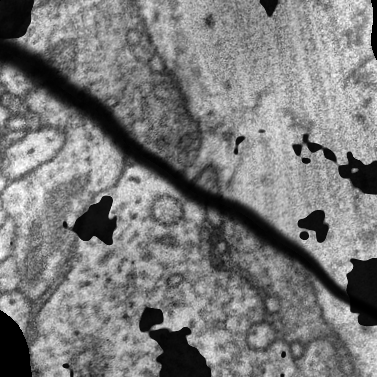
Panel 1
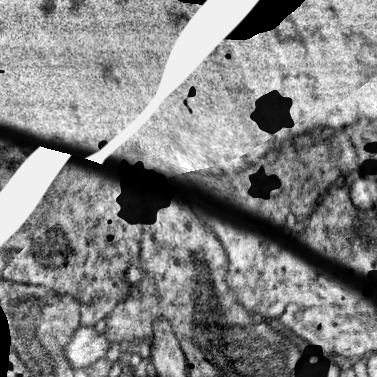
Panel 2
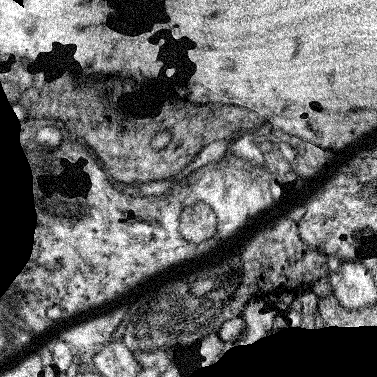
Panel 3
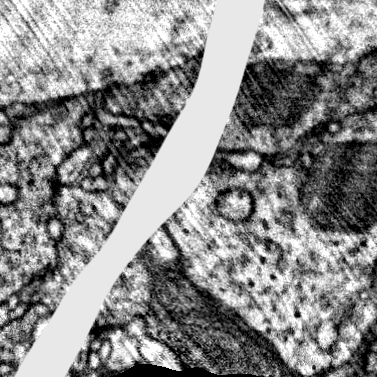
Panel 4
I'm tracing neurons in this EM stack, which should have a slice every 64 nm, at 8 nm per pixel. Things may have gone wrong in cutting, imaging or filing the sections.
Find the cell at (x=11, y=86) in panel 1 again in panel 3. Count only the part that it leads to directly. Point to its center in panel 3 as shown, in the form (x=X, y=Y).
(x=352, y=284)

